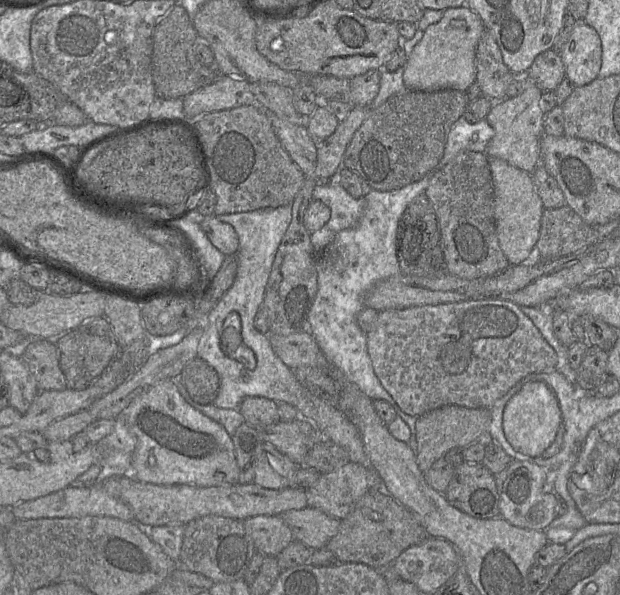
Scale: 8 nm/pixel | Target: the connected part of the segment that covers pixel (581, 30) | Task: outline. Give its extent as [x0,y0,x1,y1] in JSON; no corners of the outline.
[561,21,602,86]

